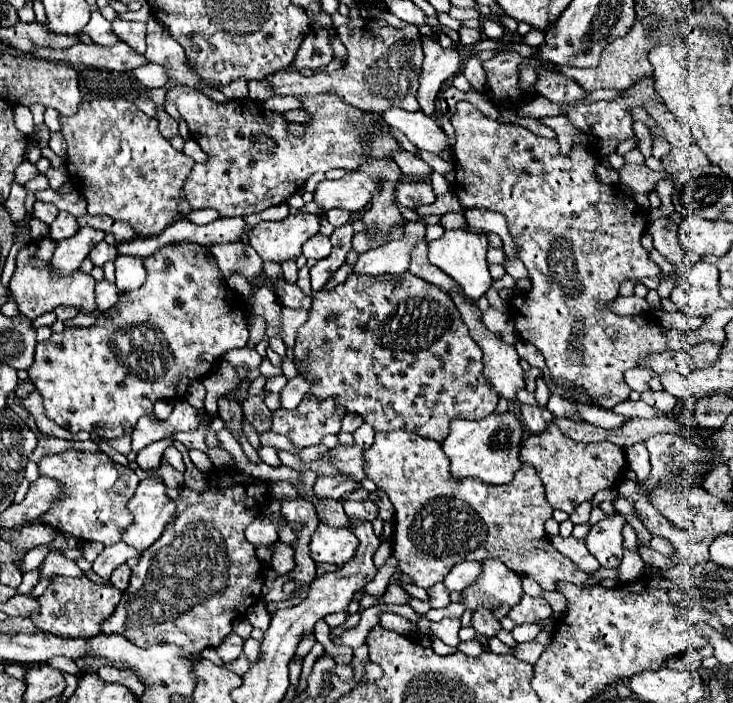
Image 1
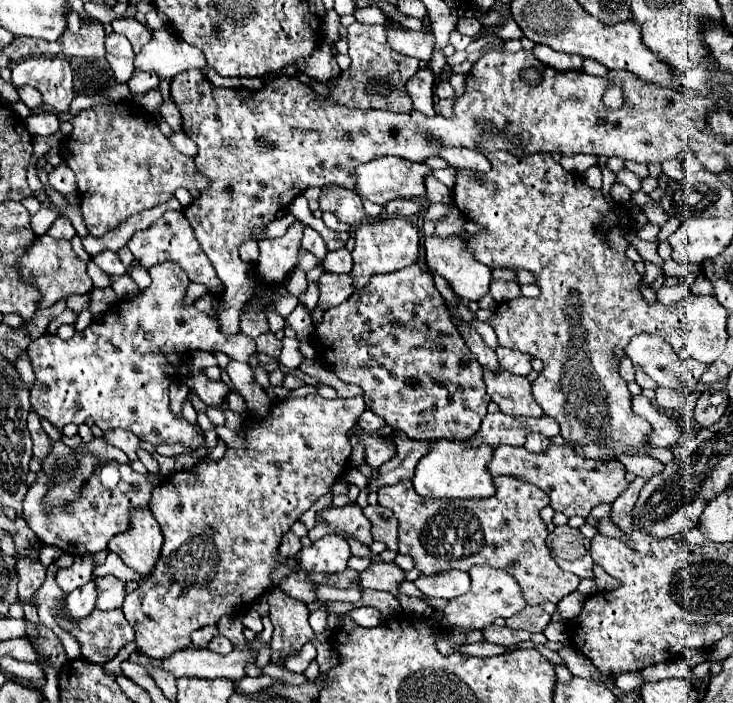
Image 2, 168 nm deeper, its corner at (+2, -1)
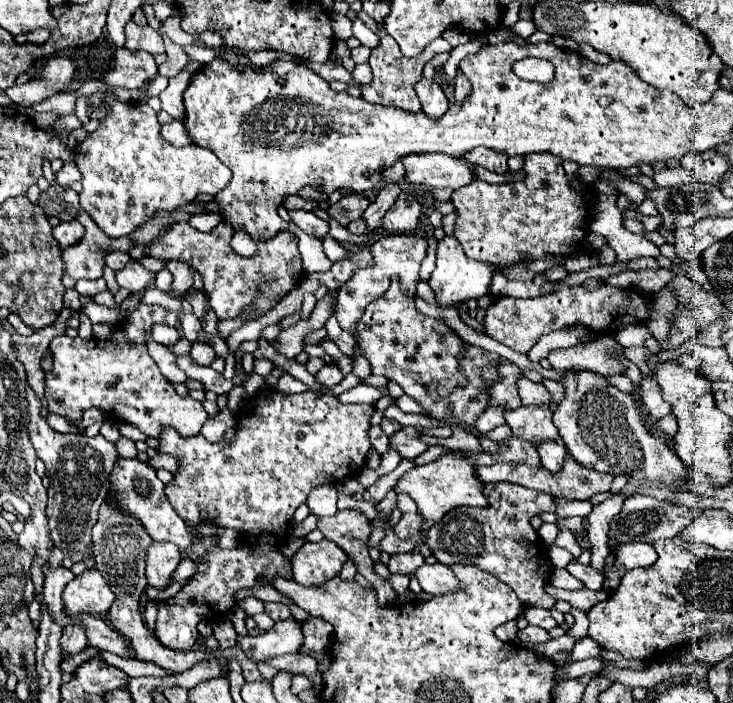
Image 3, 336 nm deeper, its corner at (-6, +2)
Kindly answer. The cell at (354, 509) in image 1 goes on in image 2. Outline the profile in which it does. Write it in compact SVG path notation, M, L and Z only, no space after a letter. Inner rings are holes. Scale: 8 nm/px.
M358 505L328 507L322 515L322 523L312 527L308 531L308 537L310 537L310 541L316 541L324 535L338 533L338 529L348 535L354 535L356 539L360 539L366 545L372 545L372 525Z

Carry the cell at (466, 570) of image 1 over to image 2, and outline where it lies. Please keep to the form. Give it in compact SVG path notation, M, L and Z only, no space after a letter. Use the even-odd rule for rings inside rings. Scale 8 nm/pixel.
M446 571L434 577L418 577L416 587L420 587L422 593L430 597L444 597L444 599L454 599L462 593L468 591L470 587L470 575L466 571Z

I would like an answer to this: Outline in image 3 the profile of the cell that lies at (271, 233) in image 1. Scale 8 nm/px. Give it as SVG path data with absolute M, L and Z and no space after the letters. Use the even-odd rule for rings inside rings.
M222 220L212 232L198 232L188 222L176 222L162 238L154 240L148 250L150 256L164 260L184 260L194 266L204 280L204 290L210 296L210 306L220 320L238 318L246 308L252 308L256 316L262 316L272 310L302 280L302 260L296 246L296 236L284 230L270 240L260 240L258 252L250 258L234 254L230 246L232 236L234 228L226 220ZM256 290L260 292L260 296L256 296Z

